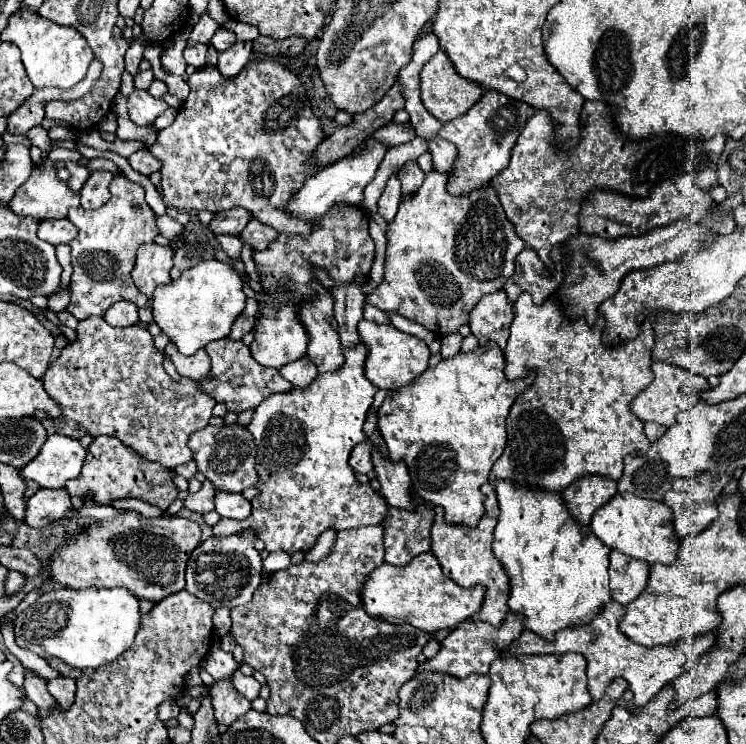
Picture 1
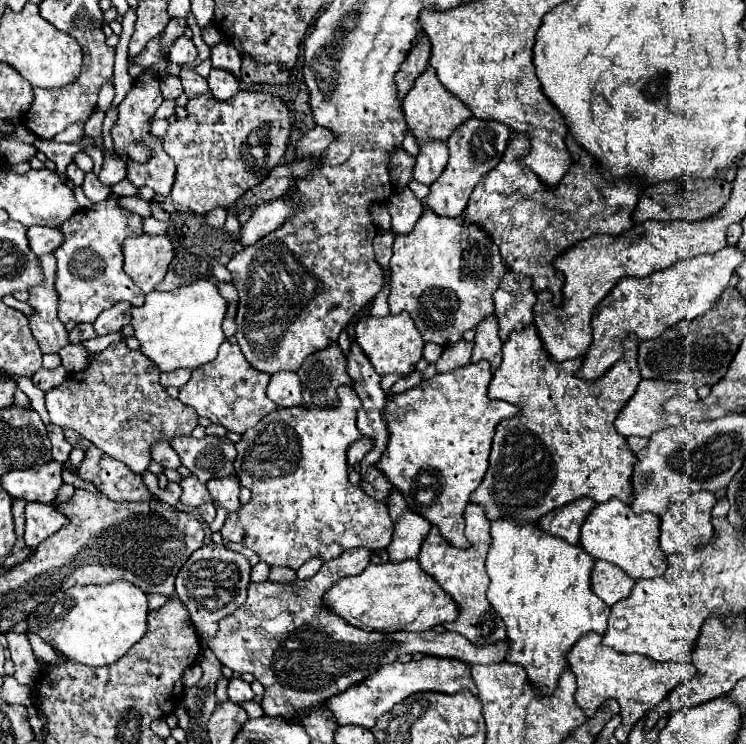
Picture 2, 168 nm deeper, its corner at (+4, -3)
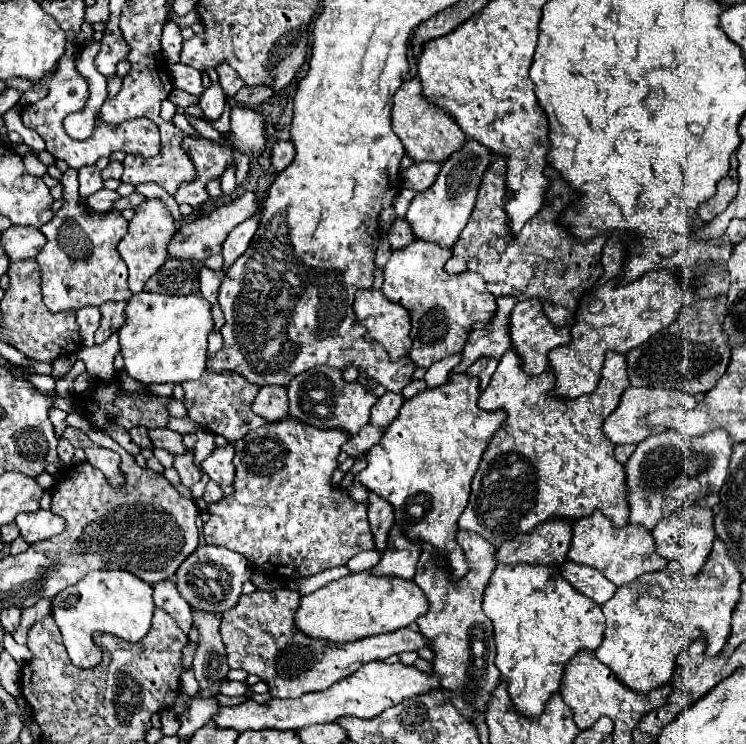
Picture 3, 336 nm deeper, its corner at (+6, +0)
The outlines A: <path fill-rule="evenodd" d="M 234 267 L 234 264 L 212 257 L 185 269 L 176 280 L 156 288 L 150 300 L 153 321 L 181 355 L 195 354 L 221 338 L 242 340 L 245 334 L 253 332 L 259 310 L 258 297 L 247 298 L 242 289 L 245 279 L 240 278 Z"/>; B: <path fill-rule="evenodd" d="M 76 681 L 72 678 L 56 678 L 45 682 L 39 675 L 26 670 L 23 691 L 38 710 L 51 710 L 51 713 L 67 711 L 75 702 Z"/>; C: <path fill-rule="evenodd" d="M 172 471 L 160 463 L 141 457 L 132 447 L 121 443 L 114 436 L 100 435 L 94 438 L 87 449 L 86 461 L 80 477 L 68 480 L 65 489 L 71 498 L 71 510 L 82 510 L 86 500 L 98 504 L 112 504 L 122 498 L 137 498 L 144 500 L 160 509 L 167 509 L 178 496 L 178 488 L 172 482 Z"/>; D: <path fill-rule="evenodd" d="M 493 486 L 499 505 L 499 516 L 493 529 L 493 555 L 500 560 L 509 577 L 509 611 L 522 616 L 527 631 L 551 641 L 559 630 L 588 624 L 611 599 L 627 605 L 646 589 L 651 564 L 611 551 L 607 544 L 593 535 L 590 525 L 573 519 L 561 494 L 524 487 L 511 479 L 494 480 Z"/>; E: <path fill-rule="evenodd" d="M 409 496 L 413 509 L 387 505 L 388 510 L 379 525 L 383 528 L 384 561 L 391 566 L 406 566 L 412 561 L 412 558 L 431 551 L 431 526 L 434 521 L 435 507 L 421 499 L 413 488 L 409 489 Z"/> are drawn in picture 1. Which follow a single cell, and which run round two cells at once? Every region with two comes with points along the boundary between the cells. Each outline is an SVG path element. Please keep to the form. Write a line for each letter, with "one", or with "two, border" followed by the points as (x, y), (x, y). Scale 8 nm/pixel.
A: two, border (247, 298), (243, 310), (231, 325), (227, 337)
B: two, border (46, 682), (47, 690), (62, 709)
C: one
D: two, border (610, 550), (608, 556), (608, 587), (611, 598)
E: one

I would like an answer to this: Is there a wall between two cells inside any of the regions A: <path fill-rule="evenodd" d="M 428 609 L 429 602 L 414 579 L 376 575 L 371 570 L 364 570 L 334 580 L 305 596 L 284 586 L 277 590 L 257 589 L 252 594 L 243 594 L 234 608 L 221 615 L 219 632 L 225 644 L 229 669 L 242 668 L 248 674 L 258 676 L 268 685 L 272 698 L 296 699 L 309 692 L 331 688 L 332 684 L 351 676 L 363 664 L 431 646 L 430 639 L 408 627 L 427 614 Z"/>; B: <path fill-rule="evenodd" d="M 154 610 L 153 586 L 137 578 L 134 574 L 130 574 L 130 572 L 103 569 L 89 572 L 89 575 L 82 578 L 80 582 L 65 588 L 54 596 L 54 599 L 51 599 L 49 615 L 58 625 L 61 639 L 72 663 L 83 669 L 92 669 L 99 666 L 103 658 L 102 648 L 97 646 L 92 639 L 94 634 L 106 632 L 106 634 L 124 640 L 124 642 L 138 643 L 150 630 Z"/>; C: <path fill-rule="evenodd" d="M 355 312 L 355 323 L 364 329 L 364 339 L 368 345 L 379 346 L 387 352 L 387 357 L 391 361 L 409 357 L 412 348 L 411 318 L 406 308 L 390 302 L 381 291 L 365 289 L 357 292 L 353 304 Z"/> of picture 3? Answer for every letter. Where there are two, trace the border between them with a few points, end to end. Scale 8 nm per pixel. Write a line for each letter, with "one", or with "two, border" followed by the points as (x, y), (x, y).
A: two, border (301, 596), (294, 614), (294, 623), (302, 631), (316, 638), (344, 642), (407, 627)
B: one
C: one

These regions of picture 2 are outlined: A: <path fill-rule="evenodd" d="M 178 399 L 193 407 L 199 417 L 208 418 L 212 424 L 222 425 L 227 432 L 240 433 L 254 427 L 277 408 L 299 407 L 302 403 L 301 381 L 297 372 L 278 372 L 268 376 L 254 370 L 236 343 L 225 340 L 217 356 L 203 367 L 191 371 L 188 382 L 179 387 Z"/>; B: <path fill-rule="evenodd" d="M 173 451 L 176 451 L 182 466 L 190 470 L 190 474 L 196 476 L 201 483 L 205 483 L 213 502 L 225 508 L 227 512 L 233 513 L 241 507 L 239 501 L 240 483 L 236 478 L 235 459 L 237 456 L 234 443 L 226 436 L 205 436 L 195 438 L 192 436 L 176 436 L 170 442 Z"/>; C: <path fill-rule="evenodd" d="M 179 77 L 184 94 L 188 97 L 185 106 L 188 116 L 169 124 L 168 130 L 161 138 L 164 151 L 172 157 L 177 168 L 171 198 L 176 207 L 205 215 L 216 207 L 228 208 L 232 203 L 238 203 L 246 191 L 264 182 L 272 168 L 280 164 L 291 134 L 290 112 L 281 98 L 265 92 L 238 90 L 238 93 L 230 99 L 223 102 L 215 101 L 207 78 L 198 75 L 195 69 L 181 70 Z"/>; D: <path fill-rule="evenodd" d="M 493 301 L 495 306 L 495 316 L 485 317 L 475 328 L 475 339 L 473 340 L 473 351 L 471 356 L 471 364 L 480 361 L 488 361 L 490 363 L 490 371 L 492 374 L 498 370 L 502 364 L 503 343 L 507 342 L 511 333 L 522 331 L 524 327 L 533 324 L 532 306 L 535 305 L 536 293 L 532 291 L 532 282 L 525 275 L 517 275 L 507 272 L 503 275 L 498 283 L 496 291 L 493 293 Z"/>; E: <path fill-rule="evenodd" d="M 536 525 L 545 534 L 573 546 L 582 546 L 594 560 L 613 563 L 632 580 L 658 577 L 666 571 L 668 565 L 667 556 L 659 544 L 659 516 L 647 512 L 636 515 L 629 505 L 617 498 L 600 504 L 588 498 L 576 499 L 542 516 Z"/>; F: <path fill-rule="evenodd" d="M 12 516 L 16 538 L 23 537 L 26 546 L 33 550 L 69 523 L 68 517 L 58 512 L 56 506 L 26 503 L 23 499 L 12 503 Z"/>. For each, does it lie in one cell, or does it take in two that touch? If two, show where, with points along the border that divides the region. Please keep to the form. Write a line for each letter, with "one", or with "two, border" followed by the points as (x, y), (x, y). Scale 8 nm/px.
A: two, border (271, 376), (265, 387), (265, 394), (277, 407)
B: two, border (234, 474), (230, 473), (222, 477), (214, 477), (205, 483)
C: one
D: two, border (495, 315), (497, 335), (502, 344)
E: two, border (597, 504), (587, 514), (579, 528), (579, 545)
F: two, border (27, 503), (24, 507), (23, 536)

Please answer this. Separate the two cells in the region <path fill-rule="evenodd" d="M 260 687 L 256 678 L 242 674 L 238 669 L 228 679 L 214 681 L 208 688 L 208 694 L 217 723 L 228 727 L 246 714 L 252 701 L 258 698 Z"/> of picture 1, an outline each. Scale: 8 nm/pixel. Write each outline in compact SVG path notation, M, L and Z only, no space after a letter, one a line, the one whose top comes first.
M236 669L236 672L232 674L231 679L233 688L236 688L236 691L240 692L246 700L252 703L254 699L258 698L261 684L257 682L256 678L242 674L242 672Z
M231 677L214 681L208 688L217 723L230 726L251 709L251 702L233 688Z

